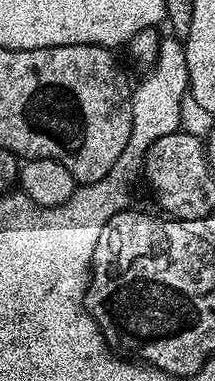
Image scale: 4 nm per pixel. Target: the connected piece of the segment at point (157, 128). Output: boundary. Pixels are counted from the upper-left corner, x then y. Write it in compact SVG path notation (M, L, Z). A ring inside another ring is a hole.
M173 36L161 40L158 58L148 70L143 80L136 83L131 95L133 125L125 150L135 150L143 161L147 150L162 136L171 135L180 129L183 98L186 99L188 87L187 51L184 43Z

